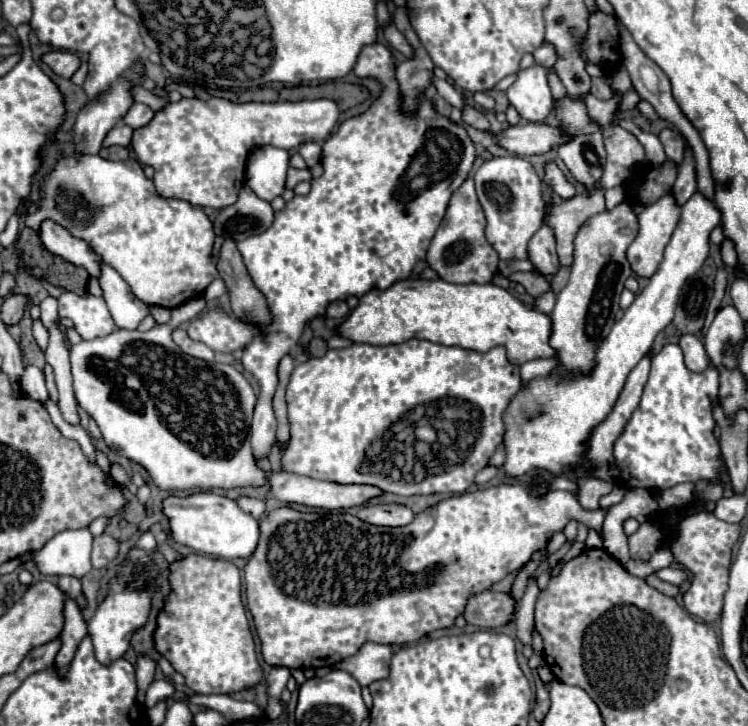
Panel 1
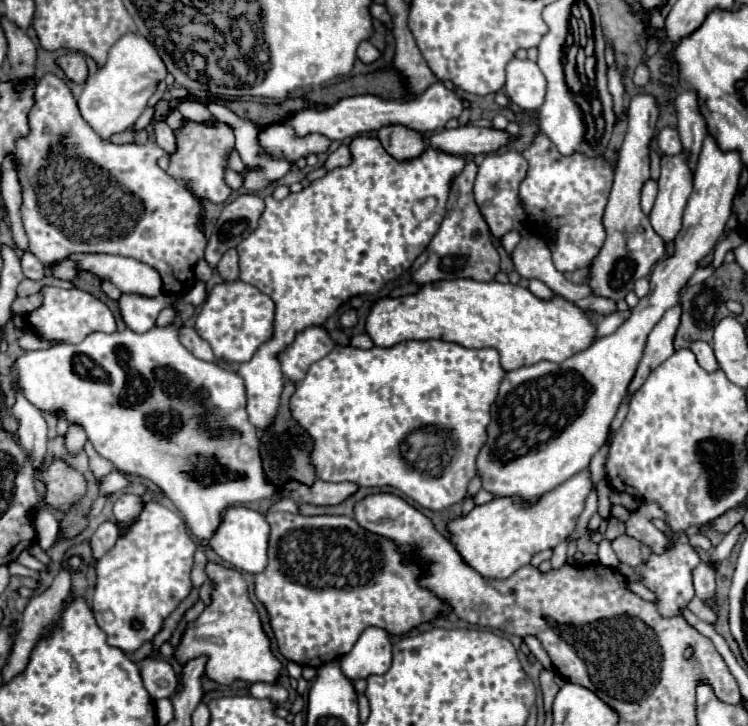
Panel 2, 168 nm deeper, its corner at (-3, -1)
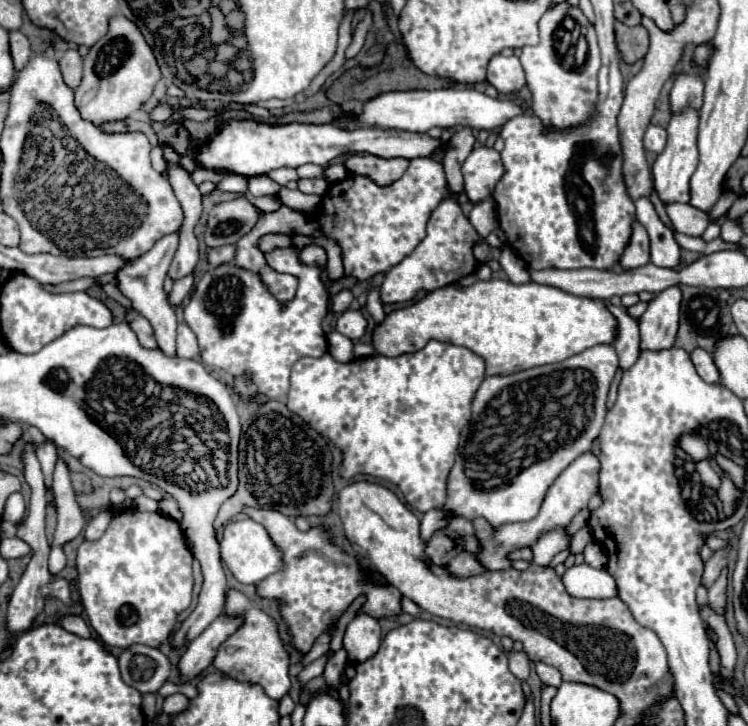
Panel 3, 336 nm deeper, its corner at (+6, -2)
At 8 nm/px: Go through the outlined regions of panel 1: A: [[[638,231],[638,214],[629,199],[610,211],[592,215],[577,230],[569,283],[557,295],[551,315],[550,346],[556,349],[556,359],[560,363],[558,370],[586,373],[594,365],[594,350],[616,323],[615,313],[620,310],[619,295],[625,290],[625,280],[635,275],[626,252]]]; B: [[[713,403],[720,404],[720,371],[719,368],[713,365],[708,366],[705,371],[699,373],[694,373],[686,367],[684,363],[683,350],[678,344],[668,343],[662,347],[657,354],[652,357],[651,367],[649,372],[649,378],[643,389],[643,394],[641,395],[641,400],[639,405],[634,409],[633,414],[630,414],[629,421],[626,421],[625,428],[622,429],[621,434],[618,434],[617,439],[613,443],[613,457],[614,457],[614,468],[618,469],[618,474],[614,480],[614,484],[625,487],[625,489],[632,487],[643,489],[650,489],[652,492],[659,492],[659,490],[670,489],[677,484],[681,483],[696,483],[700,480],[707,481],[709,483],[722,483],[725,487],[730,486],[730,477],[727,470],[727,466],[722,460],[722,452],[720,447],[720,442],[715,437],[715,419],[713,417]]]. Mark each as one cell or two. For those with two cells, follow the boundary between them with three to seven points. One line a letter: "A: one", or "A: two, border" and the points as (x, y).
A: one
B: one

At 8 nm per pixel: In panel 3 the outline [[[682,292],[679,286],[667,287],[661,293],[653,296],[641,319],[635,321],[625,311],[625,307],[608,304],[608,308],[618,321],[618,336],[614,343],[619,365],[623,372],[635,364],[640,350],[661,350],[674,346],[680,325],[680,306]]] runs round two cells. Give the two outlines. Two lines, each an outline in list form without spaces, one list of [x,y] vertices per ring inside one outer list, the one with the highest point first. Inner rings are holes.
[[[679,286],[667,287],[653,296],[638,320],[640,350],[661,350],[674,346],[680,325],[682,292]]]
[[[608,304],[608,308],[618,321],[618,336],[614,346],[620,368],[625,372],[639,357],[641,337],[638,321],[632,319],[623,306]]]

